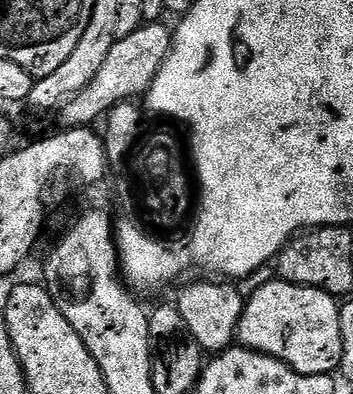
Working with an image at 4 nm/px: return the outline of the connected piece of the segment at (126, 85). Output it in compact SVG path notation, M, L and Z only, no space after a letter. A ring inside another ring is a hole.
M145 22L143 27L139 27L130 37L117 39L114 49L110 49L110 55L106 61L102 61L102 69L98 69L98 77L82 89L74 98L59 108L60 127L71 129L74 127L87 127L103 120L111 107L118 103L135 100L135 95L143 96L147 92L149 85L154 81L158 69L166 61L166 57L172 48L173 32L163 27L163 22Z

